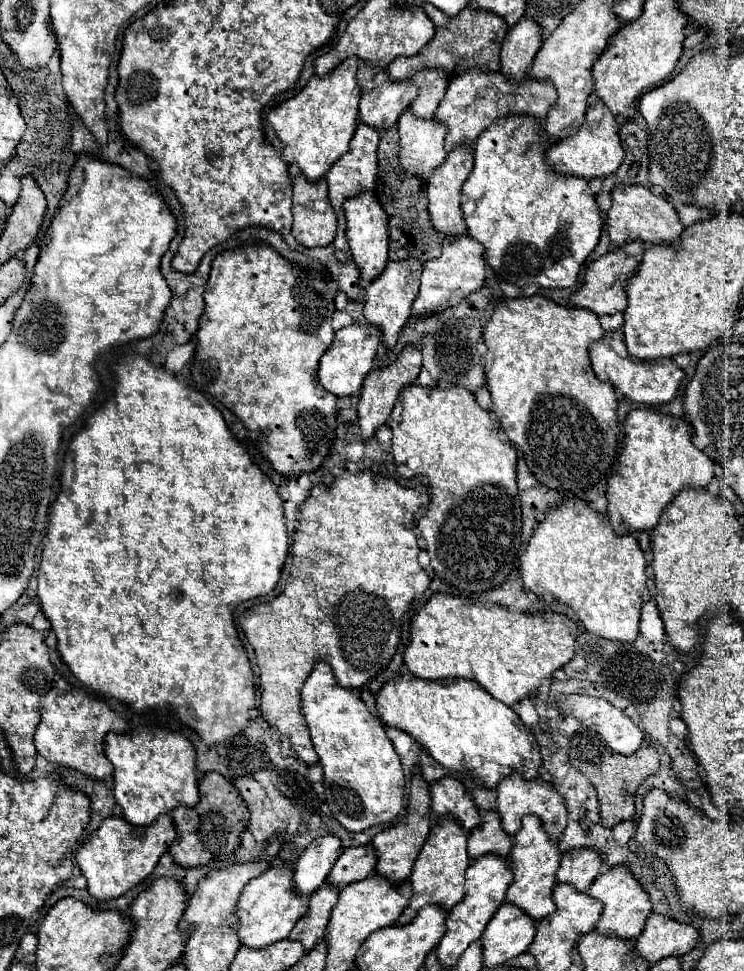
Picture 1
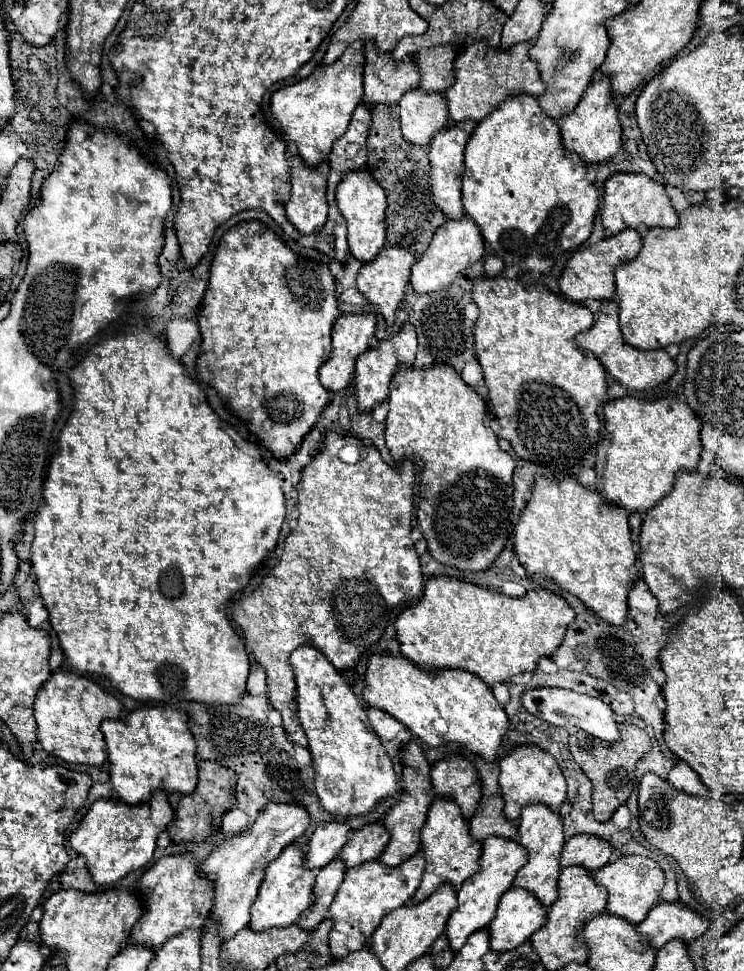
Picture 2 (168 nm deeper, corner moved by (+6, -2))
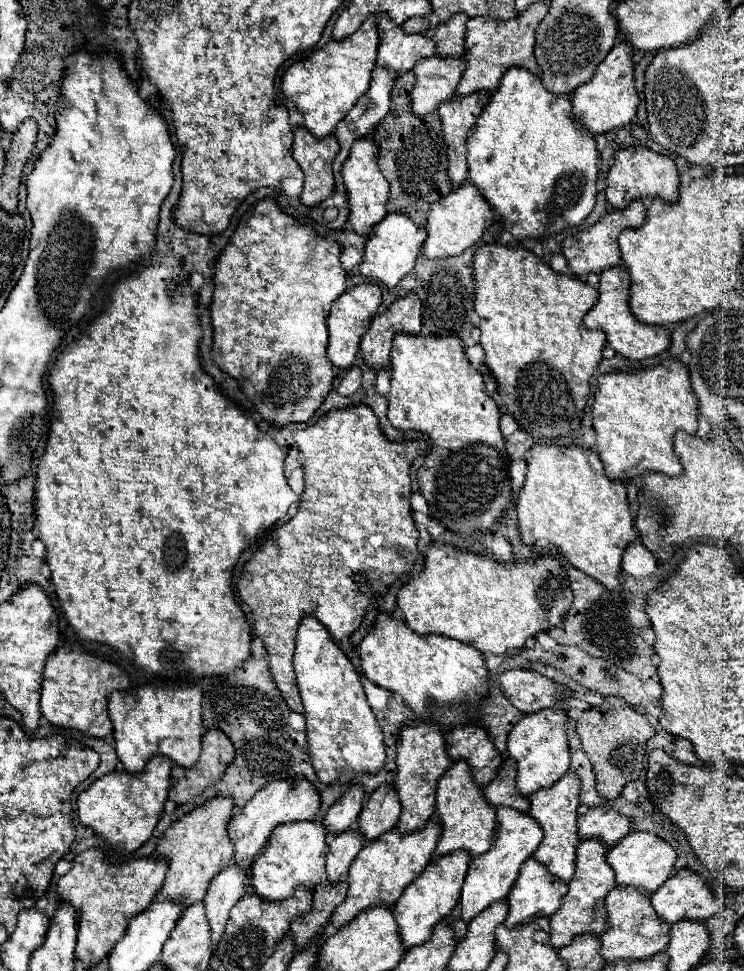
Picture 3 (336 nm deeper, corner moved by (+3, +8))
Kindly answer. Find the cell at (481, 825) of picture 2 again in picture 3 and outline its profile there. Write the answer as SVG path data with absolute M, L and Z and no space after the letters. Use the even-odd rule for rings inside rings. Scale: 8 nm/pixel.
M507 758L499 768L497 778L493 782L489 782L483 790L483 796L489 806L493 806L493 808L507 806L507 808L513 808L519 812L529 812L529 800L523 796L517 796L515 776L517 776L517 768L515 768L513 760Z

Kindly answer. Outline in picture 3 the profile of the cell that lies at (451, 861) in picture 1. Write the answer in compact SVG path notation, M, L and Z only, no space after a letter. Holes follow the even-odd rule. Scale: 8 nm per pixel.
M453 762L451 768L439 780L435 814L441 824L441 838L433 852L433 860L457 850L465 850L471 858L477 858L491 848L491 838L495 830L495 810L485 802L481 788L475 786L471 770L465 762Z

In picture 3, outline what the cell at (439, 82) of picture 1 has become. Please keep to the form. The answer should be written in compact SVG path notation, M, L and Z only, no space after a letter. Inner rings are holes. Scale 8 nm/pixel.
M465 14L453 16L453 20L447 20L445 24L437 26L433 32L433 42L437 56L441 58L461 58L465 48L465 22L469 18Z

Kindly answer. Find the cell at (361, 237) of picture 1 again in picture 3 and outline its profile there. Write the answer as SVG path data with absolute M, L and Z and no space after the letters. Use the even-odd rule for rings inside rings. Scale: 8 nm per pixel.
M367 136L365 140L357 140L353 144L349 158L343 164L343 182L347 188L347 200L351 208L351 226L359 236L369 236L373 226L381 222L381 218L387 216L387 198L389 198L389 182L381 174L377 166L377 144L373 144L373 136Z

